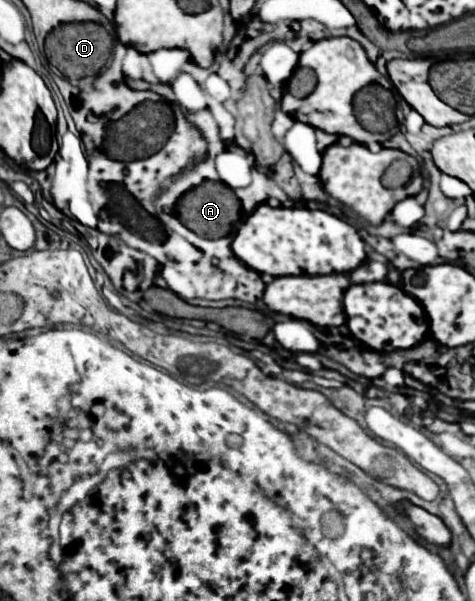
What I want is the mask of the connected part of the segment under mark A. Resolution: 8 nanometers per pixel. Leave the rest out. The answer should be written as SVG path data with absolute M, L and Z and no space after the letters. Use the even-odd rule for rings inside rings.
M205 180L191 192L187 192L181 202L177 202L177 218L193 232L197 232L203 238L223 238L229 236L231 226L241 218L241 200L235 196L235 192L223 184L223 182L211 182ZM179 204L181 204L181 214L179 214ZM235 206L239 206L239 214L235 214Z

